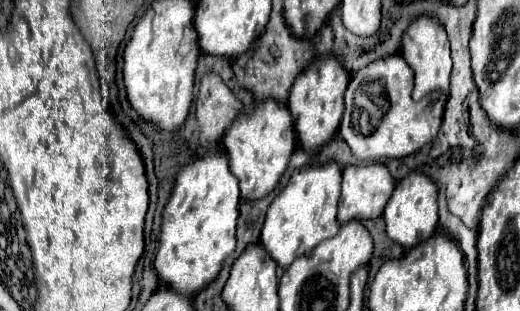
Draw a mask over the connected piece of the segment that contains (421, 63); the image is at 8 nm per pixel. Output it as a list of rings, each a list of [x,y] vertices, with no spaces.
[[[422,16],[422,18],[414,20],[412,26],[406,30],[406,34],[402,38],[402,58],[412,66],[414,74],[416,74],[416,84],[414,84],[412,98],[420,100],[426,94],[436,92],[436,90],[440,90],[448,96],[452,58],[450,58],[450,42],[448,42],[444,26],[440,26],[430,16]]]

